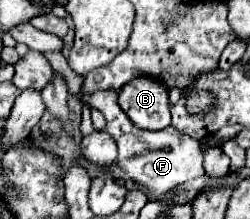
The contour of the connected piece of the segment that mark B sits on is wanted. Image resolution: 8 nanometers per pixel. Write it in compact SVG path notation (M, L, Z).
M135 75L121 87L119 105L137 127L155 131L171 125L169 89L157 77Z

